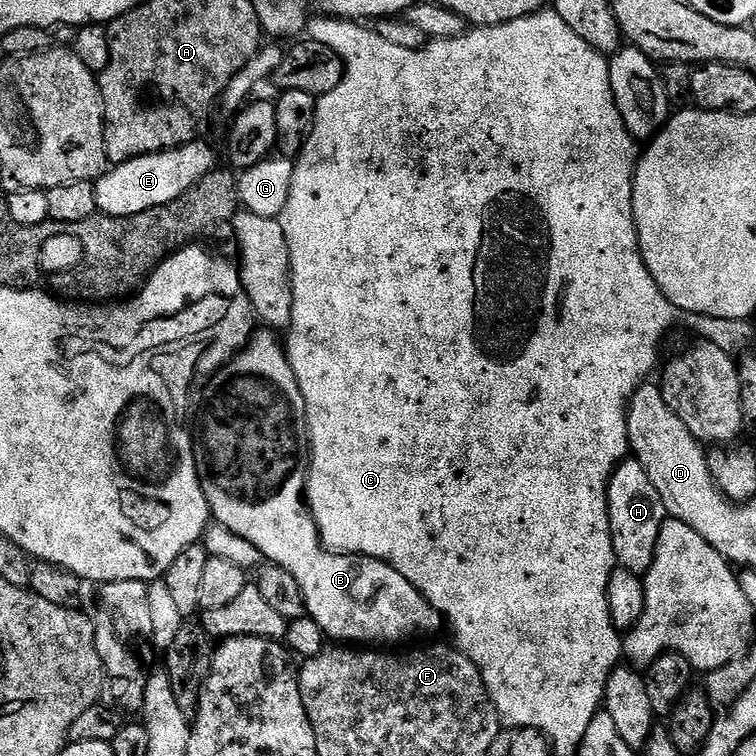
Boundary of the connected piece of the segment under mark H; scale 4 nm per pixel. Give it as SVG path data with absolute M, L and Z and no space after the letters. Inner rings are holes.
M626 458L612 472L608 483L608 513L617 565L638 577L647 576L656 547L660 545L658 534L666 531L664 520L669 519L669 514L662 502L662 494L654 490L654 482L650 482L650 474L646 474L640 460Z

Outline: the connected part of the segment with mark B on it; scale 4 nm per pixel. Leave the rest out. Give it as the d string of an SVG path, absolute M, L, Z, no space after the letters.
M257 330L253 332L252 339L232 359L229 364L215 373L216 379L216 397L213 398L212 404L204 408L204 413L200 416L200 424L204 429L198 432L198 467L200 470L200 481L204 487L204 493L208 499L208 509L210 516L215 523L222 525L226 530L238 534L240 538L246 538L260 551L261 557L269 564L276 564L282 570L294 574L294 579L298 581L298 586L302 586L304 591L304 601L308 607L307 615L311 616L318 626L322 626L325 637L332 642L343 642L348 646L404 646L407 640L416 640L419 636L432 636L442 628L442 617L439 612L426 602L414 585L406 582L394 566L390 566L381 560L375 560L369 556L350 556L347 554L337 554L327 551L323 541L320 540L320 531L316 525L316 520L308 510L308 501L306 499L306 489L308 487L308 466L310 463L310 445L308 442L308 415L306 414L306 402L302 398L302 390L298 386L298 378L294 378L292 363L288 361L288 353L285 345L282 343L275 331Z

